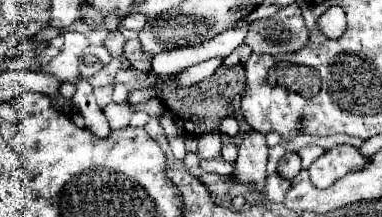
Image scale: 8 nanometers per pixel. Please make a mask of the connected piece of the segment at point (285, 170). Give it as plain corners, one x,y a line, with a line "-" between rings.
295,151
285,153
285,155
281,157
281,161
279,161
277,173
279,173
283,179
293,179
299,171
301,171
301,157
299,157

